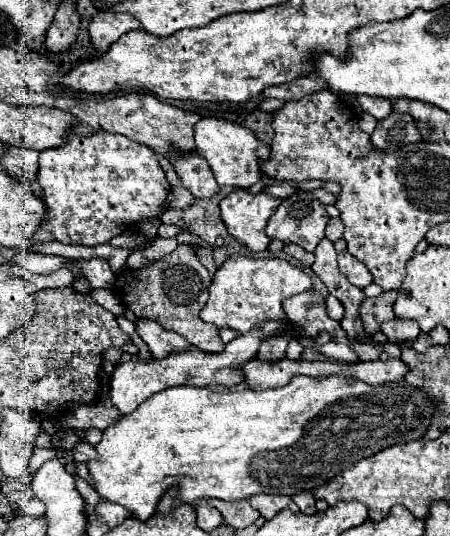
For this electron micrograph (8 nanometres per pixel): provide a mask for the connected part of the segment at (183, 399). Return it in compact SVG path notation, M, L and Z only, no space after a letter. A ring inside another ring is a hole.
M294 376L286 386L282 388L268 388L268 390L242 390L242 392L214 392L210 388L192 388L192 386L184 386L184 388L168 388L164 392L154 394L152 398L148 398L146 402L142 402L142 406L138 410L134 410L132 414L122 416L114 426L104 430L102 440L96 444L96 460L88 462L88 470L92 474L94 480L94 490L102 496L102 500L110 500L114 504L126 506L134 518L138 520L148 520L156 514L156 506L162 500L164 494L168 494L170 490L180 486L180 504L192 504L198 498L218 498L218 500L244 500L250 498L252 494L286 494L286 496L294 496L298 492L306 492L306 490L314 490L316 486L322 486L324 482L328 482L330 478L334 478L338 472L346 470L348 466L370 458L374 454L378 454L384 448L396 446L396 444L404 444L404 442L414 442L420 440L426 430L430 428L430 420L434 416L434 398L424 392L422 388L410 386L408 382L388 382L388 384L366 384L360 382L356 378L344 378L344 376L322 376L322 378L312 378L312 376Z

